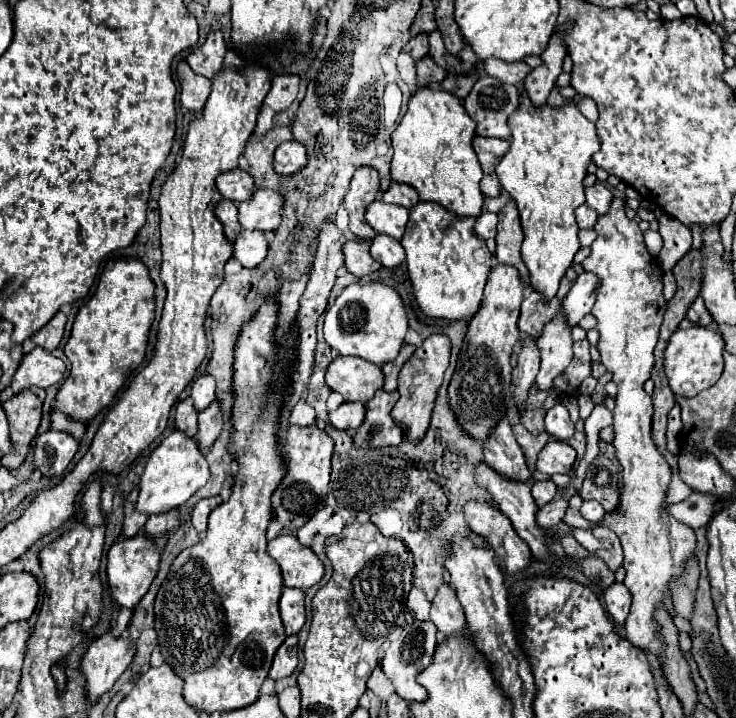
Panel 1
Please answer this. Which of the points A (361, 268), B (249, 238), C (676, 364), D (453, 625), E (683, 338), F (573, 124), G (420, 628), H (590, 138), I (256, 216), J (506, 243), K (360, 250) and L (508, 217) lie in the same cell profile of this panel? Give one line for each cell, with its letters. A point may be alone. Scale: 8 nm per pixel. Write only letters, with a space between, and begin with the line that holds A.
A K
B
C E
D
F H
G
I
J L

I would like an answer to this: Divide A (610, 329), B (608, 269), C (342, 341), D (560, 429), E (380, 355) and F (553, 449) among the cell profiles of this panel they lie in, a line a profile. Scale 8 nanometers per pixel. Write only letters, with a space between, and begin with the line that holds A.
A B
C E
D
F

